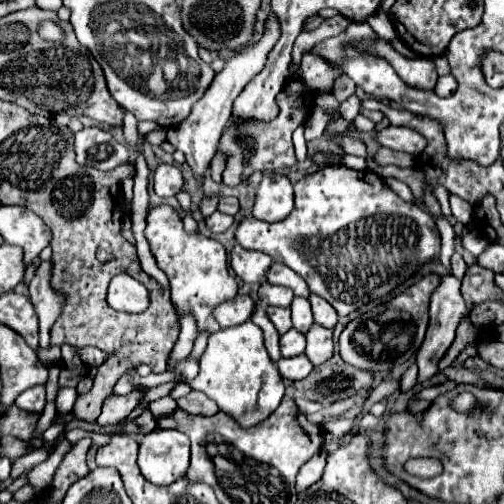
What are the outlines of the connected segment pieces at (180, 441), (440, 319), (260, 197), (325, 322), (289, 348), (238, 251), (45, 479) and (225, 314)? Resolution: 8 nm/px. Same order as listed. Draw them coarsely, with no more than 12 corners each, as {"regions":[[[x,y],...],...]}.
{"regions":[[[153,430],[139,442],[137,464],[155,486],[189,468],[179,430]],[[443,276],[431,296],[427,336],[417,352],[419,380],[437,374],[467,314],[461,280]],[[263,174],[253,216],[279,222],[293,210],[285,174]],[[311,294],[315,322],[335,328],[337,312],[329,302]],[[291,328],[281,336],[283,358],[303,354],[305,336]],[[235,246],[231,268],[243,282],[265,282],[273,258]],[[61,439],[54,452],[29,472],[28,483],[46,488],[70,448]],[[235,296],[213,312],[221,328],[247,322],[255,310],[249,296]]]}

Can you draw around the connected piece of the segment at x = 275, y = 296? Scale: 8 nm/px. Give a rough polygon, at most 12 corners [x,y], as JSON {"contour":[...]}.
{"contour":[[265,282],[259,300],[267,306],[287,308],[293,294],[285,286]]}

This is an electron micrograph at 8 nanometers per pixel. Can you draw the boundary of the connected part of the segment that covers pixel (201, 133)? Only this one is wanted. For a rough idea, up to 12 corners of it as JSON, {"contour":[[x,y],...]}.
{"contour":[[271,12],[259,44],[235,54],[167,140],[199,186],[231,104],[281,36]]}

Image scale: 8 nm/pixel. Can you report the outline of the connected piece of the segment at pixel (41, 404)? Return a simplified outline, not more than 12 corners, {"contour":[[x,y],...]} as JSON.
{"contour":[[34,386],[15,400],[21,410],[43,412],[46,387]]}

